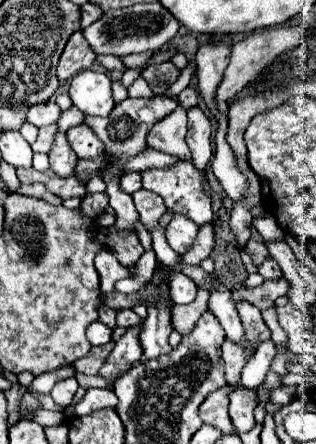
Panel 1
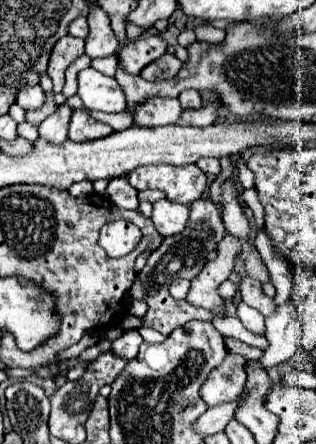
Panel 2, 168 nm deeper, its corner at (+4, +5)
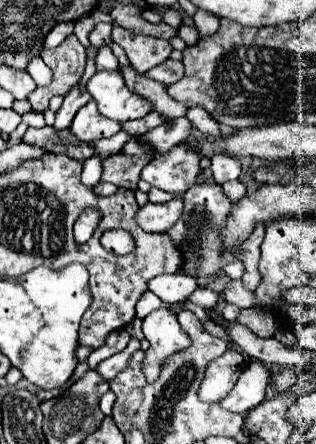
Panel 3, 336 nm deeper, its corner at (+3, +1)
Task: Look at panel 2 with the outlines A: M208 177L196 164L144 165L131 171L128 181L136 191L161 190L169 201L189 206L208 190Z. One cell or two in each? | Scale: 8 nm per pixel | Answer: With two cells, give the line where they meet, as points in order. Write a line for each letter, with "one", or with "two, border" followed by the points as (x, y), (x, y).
A: one

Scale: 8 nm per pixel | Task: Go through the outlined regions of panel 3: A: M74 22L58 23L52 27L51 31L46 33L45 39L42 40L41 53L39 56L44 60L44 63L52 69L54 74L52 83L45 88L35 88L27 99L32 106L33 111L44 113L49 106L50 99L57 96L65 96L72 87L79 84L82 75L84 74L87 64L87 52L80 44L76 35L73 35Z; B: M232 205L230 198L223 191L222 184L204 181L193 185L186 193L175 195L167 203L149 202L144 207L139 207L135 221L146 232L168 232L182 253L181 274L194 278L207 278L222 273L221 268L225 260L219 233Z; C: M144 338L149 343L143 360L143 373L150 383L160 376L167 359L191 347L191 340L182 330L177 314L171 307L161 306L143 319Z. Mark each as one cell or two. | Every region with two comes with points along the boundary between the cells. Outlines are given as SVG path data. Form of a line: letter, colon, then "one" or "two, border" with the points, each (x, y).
A: two, border (71, 34), (66, 36), (54, 48), (41, 50)
B: two, border (180, 195), (182, 212), (168, 231)
C: one

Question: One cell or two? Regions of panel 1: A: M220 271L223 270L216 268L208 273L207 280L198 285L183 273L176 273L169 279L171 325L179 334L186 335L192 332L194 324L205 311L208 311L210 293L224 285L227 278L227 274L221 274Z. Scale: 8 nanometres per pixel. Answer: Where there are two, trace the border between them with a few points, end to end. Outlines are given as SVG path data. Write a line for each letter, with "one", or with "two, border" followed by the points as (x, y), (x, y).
A: two, border (198, 285), (195, 296), (189, 303), (172, 305)

